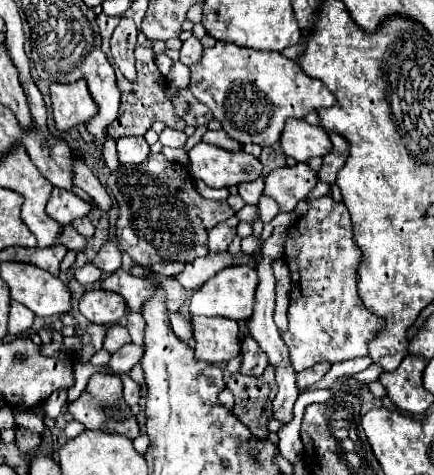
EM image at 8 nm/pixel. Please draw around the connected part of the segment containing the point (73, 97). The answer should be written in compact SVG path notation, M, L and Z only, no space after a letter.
M83 79L75 83L53 83L51 103L55 127L59 133L65 133L75 125L83 125L97 115L97 105L91 99Z

